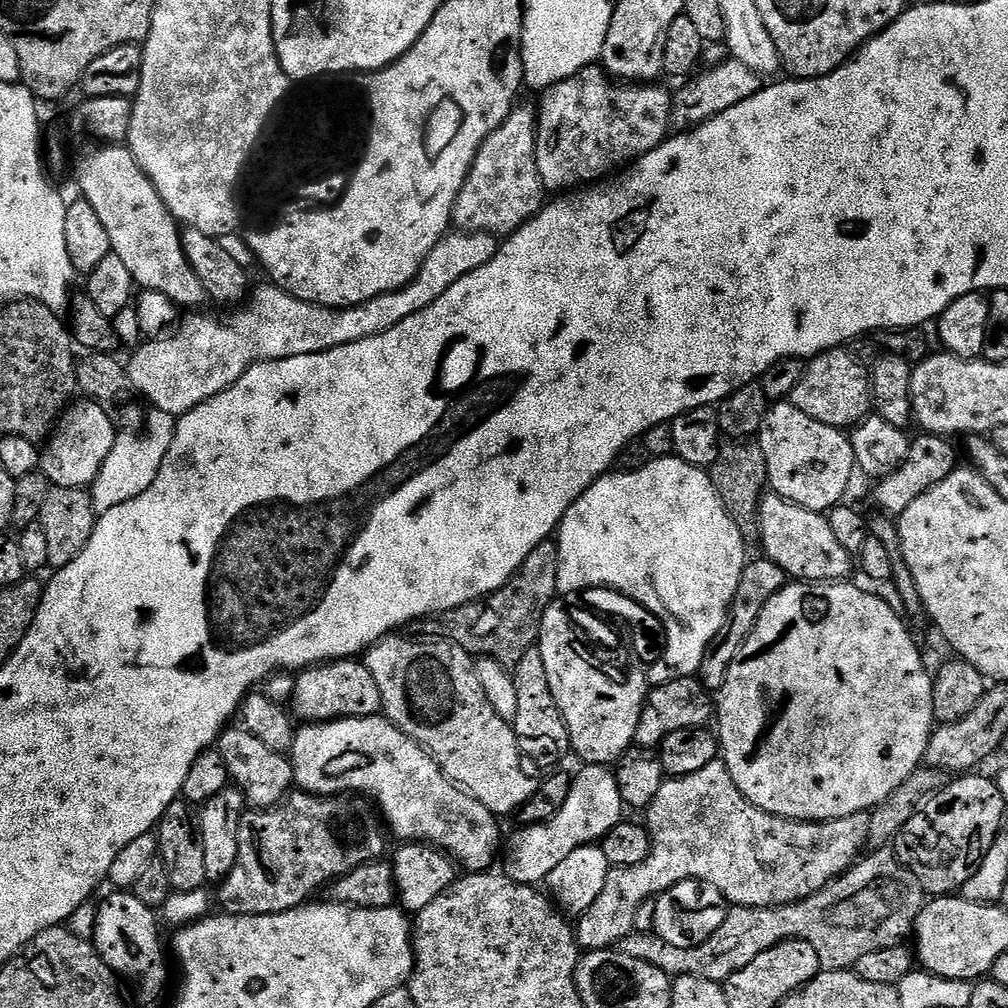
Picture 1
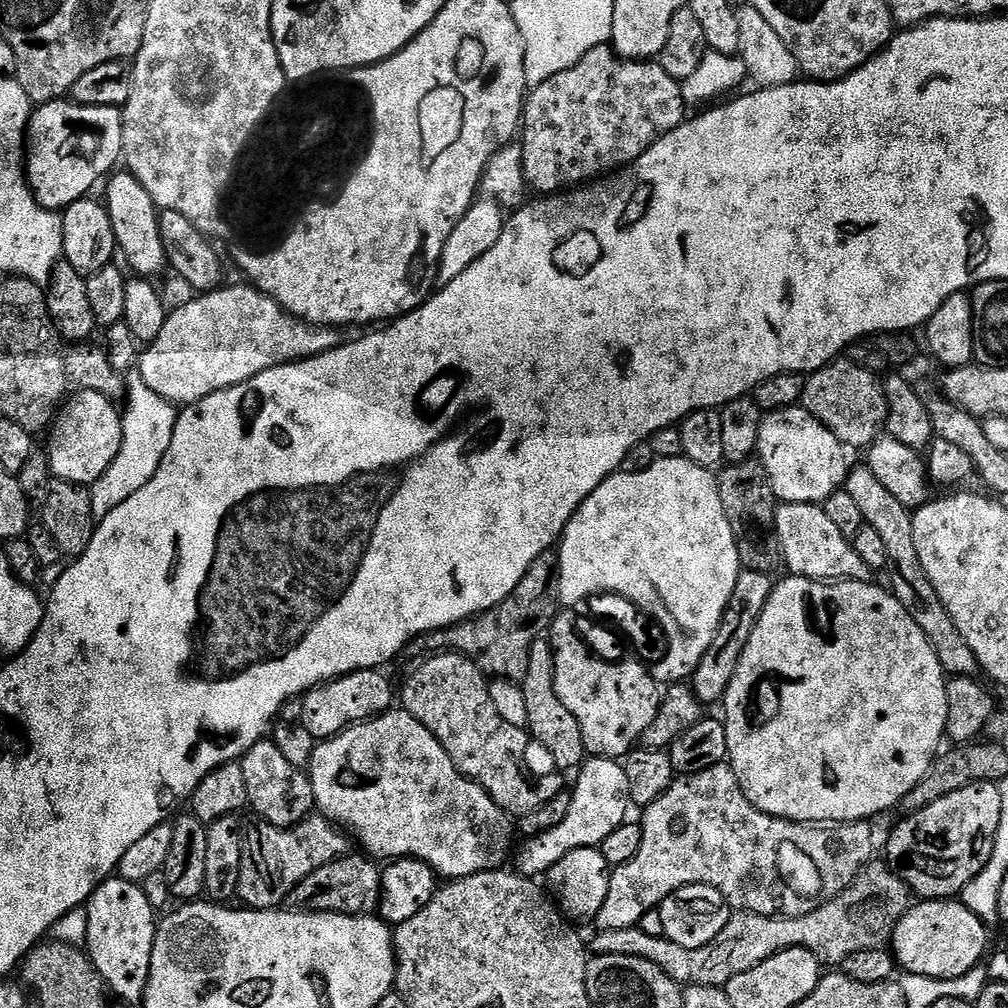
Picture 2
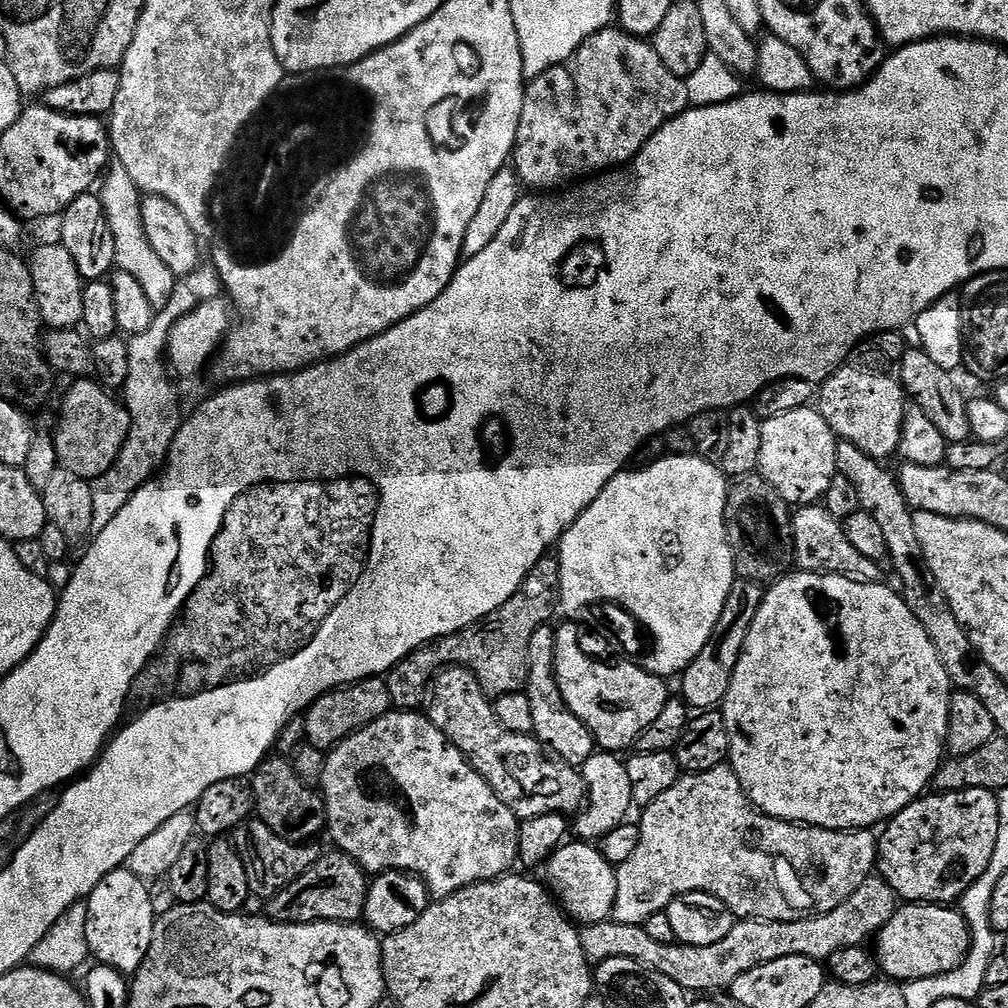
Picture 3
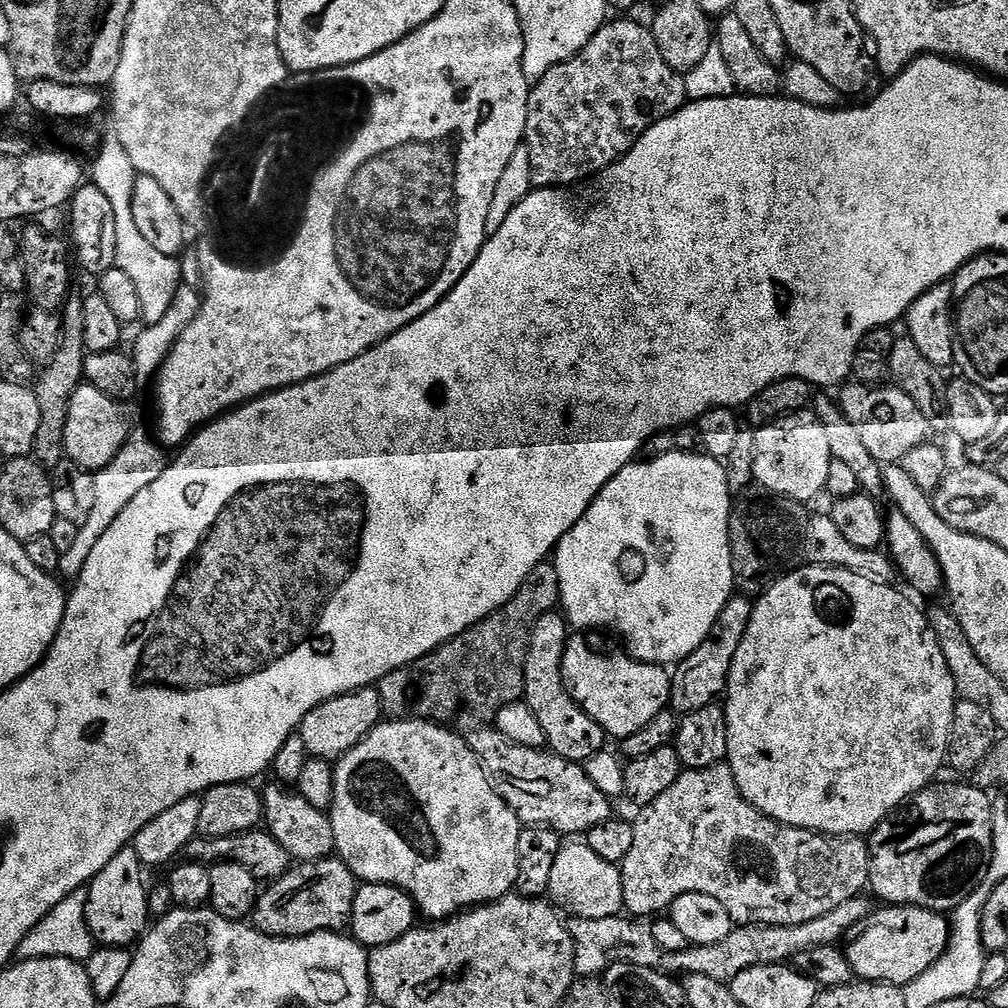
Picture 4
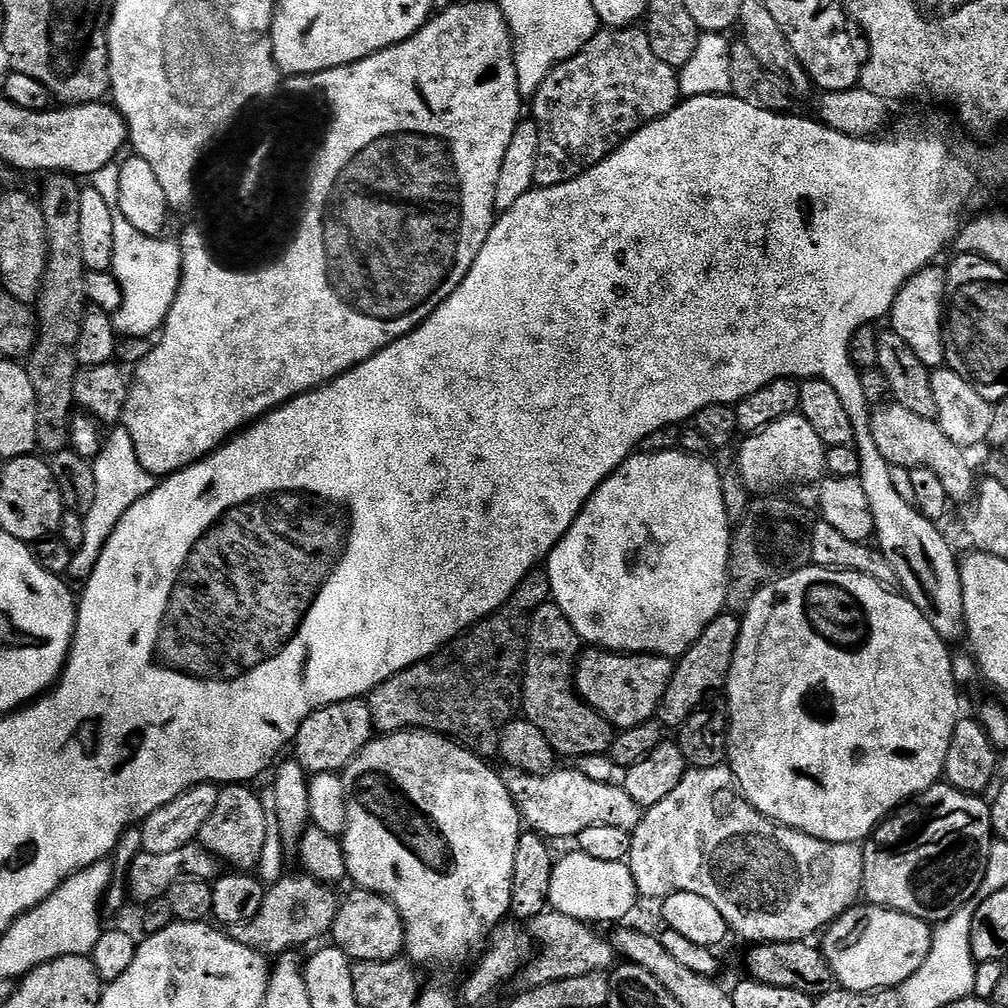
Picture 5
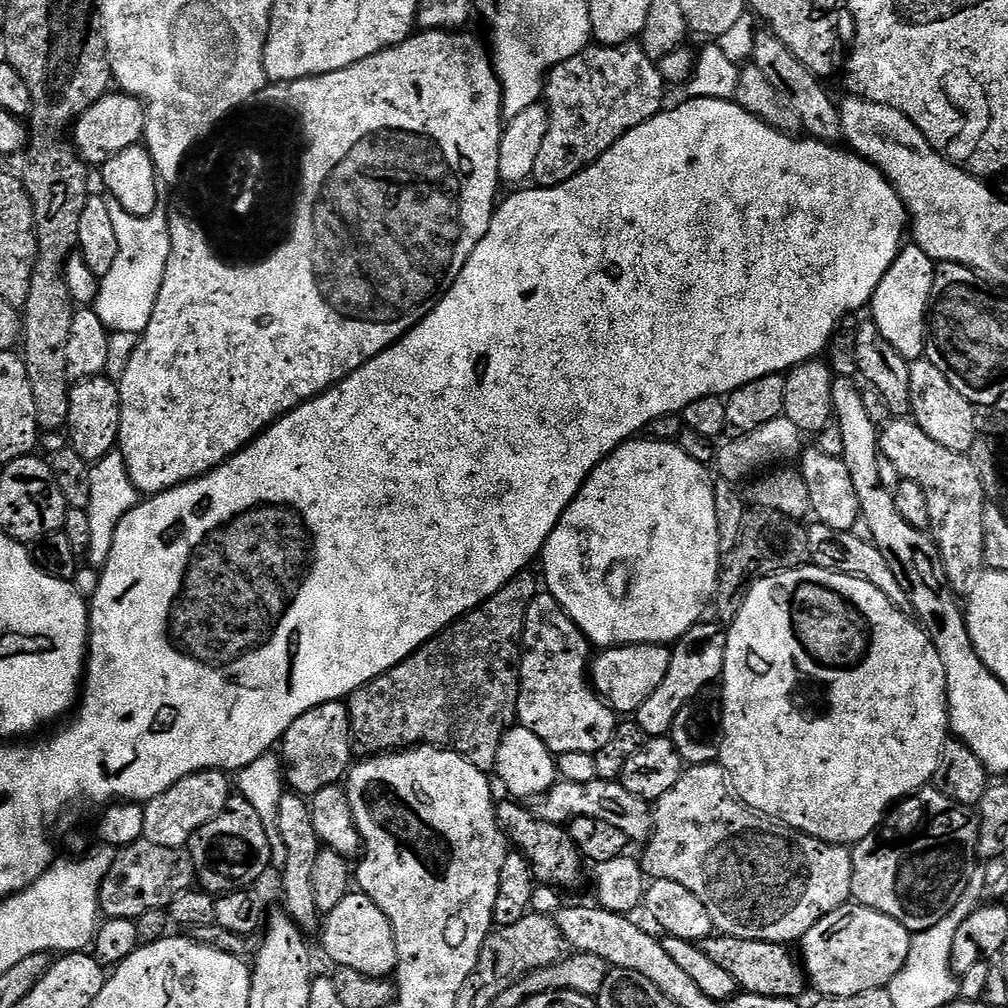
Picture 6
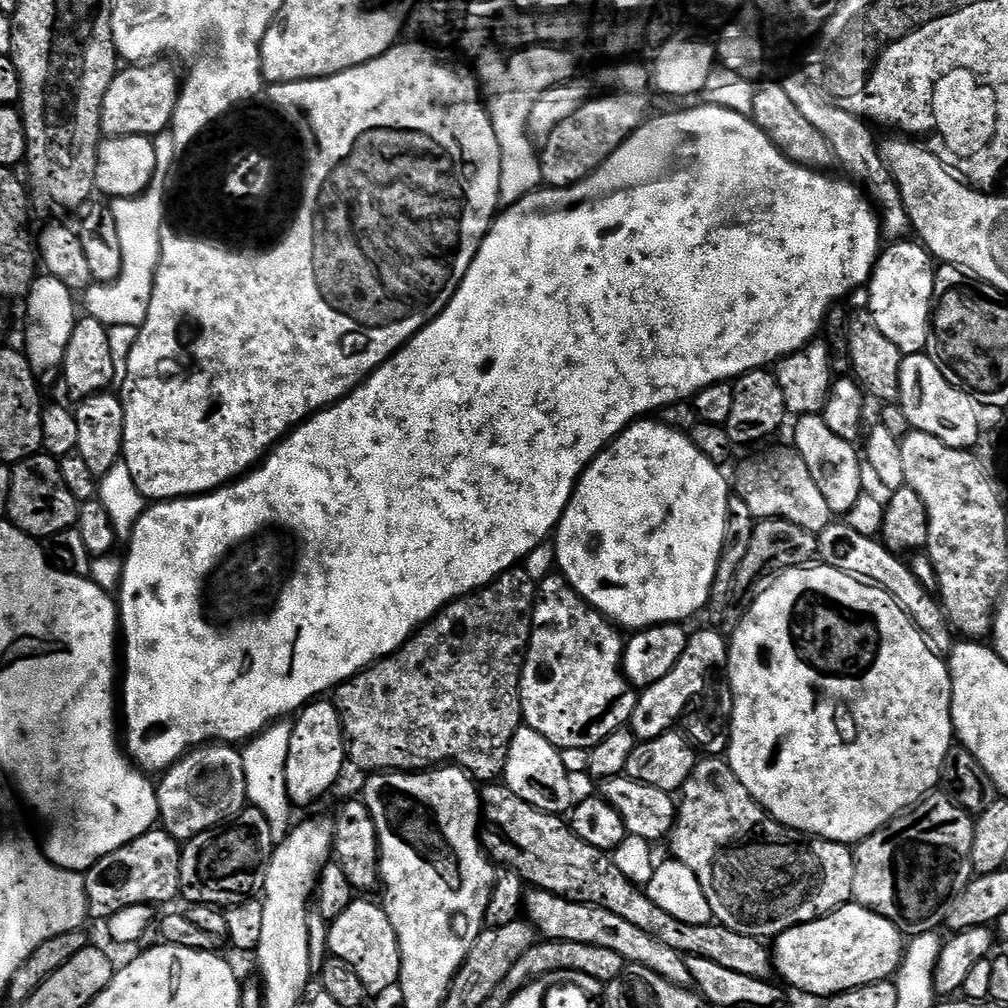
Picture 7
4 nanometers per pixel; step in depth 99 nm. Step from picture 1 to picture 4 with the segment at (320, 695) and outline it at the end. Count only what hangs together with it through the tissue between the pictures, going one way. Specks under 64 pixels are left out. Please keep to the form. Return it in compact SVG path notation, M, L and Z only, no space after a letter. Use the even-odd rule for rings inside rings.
M379 687L360 688L354 694L335 696L332 700L322 702L322 706L310 710L310 714L306 714L306 718L300 723L298 740L300 736L309 757L339 762L350 749L361 744L381 720Z

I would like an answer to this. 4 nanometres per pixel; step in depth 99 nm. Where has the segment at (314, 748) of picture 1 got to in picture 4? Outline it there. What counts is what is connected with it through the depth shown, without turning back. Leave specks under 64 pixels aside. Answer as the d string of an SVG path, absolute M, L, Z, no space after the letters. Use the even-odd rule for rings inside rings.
M393 720L381 722L358 746L354 746L335 765L333 800L330 817L333 824L335 855L355 874L357 881L365 884L389 884L401 888L416 903L421 917L429 916L432 922L447 920L457 912L471 910L481 904L491 904L493 900L509 895L516 887L518 878L518 838L521 822L514 810L500 797L497 785L493 783L474 750L463 735L451 732L451 727L433 724L431 720Z

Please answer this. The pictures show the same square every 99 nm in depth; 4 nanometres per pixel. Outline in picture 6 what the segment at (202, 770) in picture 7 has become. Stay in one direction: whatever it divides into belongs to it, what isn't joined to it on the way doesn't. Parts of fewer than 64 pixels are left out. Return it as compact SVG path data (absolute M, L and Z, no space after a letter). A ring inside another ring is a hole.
M223 770L211 772L195 772L182 782L170 786L158 798L147 801L144 809L144 834L143 839L158 842L158 846L170 846L183 849L195 836L196 831L215 816L221 816L228 807L228 801L234 795L234 784L230 781L229 773Z

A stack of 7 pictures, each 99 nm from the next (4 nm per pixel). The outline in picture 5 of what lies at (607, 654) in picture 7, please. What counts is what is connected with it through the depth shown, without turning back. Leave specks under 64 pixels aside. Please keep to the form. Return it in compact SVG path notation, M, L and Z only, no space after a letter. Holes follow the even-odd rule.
M545 602L532 613L530 617L530 636L532 632L532 664L536 667L536 676L532 676L524 684L524 708L532 712L536 708L535 719L540 721L545 733L550 731L563 732L560 741L555 741L557 753L569 752L572 756L596 756L599 752L607 753L614 739L613 729L607 720L589 708L574 691L571 679L564 677L564 636L566 632L563 623L552 621L554 608Z

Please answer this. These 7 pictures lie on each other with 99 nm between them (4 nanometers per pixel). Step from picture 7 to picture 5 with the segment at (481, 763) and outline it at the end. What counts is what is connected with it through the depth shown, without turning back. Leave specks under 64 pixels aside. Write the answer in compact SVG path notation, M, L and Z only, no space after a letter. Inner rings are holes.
M529 574L514 589L511 596L496 612L491 612L485 620L480 620L460 633L451 644L414 666L386 678L366 699L372 715L372 727L377 733L391 734L419 730L438 732L442 736L455 738L460 742L480 740L492 731L508 724L512 712L512 687L520 672L520 635L525 635L530 617L541 604L549 599L547 579L543 575Z

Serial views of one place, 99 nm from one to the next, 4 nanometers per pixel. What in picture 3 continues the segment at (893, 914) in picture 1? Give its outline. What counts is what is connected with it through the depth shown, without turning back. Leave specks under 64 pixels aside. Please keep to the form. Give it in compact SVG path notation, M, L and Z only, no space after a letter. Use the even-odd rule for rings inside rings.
M873 874L834 910L794 922L737 919L730 934L726 934L722 942L714 942L714 946L658 942L658 938L650 938L641 925L619 924L611 918L585 929L582 939L586 958L593 965L607 964L610 958L630 958L658 974L666 974L666 978L674 978L674 982L689 994L716 994L712 992L719 988L731 989L732 983L742 978L746 970L754 970L754 966L778 958L805 956L821 962L831 961L842 950L871 941L890 922L897 907L896 891L879 875Z

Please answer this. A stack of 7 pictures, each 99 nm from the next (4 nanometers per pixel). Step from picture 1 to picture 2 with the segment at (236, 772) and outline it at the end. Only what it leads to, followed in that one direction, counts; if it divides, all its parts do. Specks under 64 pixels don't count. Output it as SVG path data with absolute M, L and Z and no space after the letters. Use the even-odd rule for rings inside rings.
M261 738L254 747L248 749L240 757L238 763L242 768L242 774L244 774L244 783L246 783L247 805L250 810L252 808L259 815L257 817L263 823L273 824L276 828L292 828L301 820L305 820L307 816L313 815L316 799L309 773L290 763L271 739L268 741L268 738Z

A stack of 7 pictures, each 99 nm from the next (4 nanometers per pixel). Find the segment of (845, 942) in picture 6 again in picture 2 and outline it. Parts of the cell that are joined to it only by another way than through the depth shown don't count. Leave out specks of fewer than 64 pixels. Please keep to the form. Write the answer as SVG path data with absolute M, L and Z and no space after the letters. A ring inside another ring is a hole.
M959 899L925 900L909 907L907 914L898 922L890 941L890 951L896 957L897 965L909 976L925 976L930 979L953 980L977 967L985 959L988 948L989 925L960 903Z

